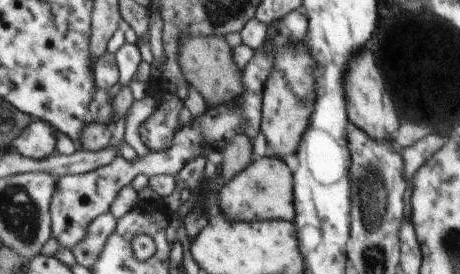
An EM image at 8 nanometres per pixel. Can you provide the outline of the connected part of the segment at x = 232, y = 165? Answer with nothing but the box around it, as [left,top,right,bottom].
[222,135,252,182]

